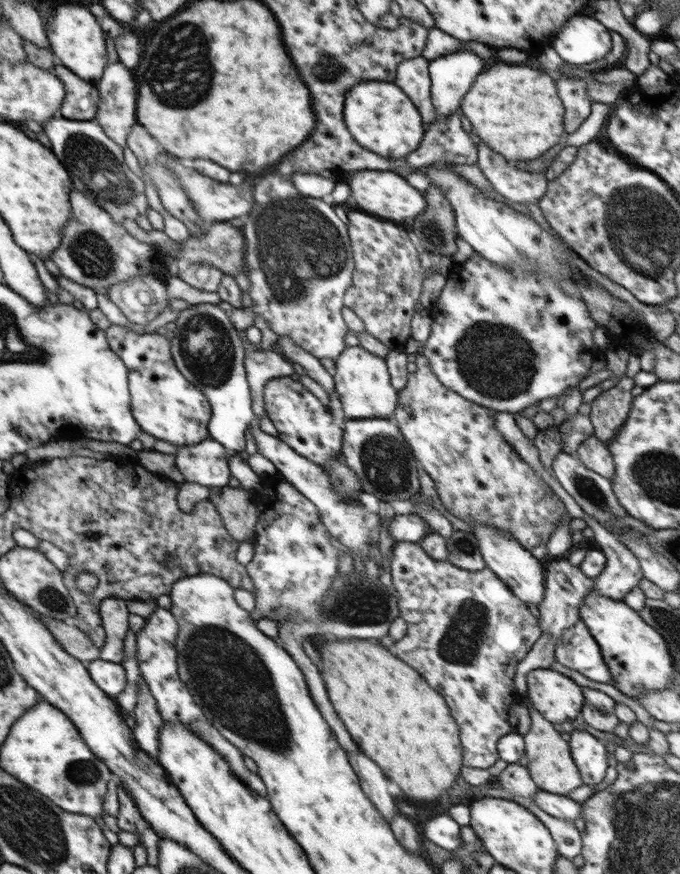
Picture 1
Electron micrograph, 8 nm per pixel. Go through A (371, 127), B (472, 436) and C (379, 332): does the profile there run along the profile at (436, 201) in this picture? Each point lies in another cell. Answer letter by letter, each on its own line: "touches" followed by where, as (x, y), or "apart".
A: apart
B: apart
C: touches (412, 242)

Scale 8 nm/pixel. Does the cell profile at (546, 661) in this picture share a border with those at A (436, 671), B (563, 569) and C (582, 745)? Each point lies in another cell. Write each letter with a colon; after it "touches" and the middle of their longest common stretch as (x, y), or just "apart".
A: touches (519, 662)
B: touches (549, 635)
C: apart

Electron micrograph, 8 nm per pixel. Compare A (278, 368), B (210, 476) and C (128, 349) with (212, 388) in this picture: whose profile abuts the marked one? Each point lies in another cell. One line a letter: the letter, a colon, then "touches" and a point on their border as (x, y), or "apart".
A: touches (246, 375)
B: touches (218, 442)
C: touches (192, 384)

